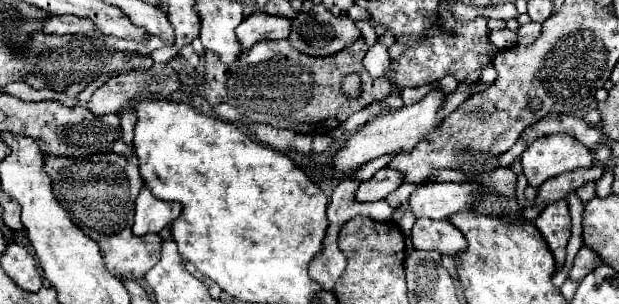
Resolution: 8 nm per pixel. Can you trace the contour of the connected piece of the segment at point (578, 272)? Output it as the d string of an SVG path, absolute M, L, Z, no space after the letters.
M583 246L575 256L575 262L573 262L573 268L569 272L569 278L571 280L583 280L591 270L595 270L597 264L599 264L599 254L593 252L591 248Z

